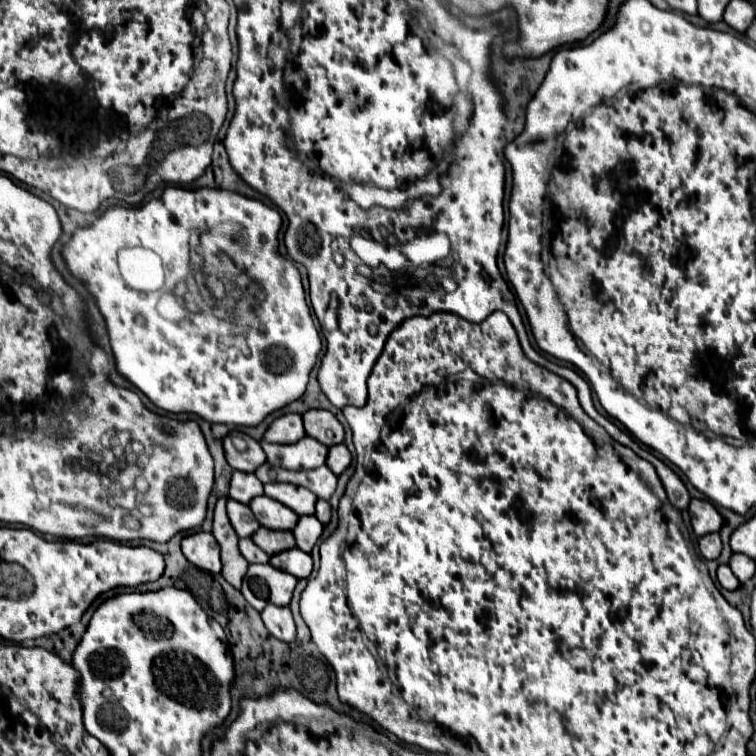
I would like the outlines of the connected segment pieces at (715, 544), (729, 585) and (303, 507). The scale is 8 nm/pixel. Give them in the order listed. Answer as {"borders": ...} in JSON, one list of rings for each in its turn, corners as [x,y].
{"borders":[[[[717,532],[713,534],[705,534],[699,538],[699,550],[703,554],[703,558],[707,560],[715,560],[721,554],[721,538]]],[[[719,564],[717,578],[719,578],[719,584],[721,584],[725,590],[737,590],[737,588],[739,588],[739,580],[735,578],[735,574],[731,572],[731,568],[729,568],[727,564]]],[[[273,482],[273,484],[265,484],[265,494],[277,502],[283,502],[291,510],[295,510],[299,516],[315,514],[317,496],[303,486],[295,486],[289,482],[283,482],[283,484]]]]}

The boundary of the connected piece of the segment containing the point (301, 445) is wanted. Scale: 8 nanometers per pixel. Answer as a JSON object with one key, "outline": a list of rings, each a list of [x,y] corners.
{"outline":[[[303,436],[295,444],[269,444],[261,442],[271,466],[281,466],[287,470],[311,470],[319,468],[327,460],[329,448],[309,436]]]}

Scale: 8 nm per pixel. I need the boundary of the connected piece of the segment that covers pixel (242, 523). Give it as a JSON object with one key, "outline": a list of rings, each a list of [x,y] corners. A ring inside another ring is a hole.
{"outline":[[[229,498],[227,500],[227,514],[229,514],[231,526],[235,528],[235,532],[237,532],[239,538],[251,536],[259,528],[257,518],[253,516],[253,512],[251,512],[251,508],[247,504],[241,504],[241,502]]]}

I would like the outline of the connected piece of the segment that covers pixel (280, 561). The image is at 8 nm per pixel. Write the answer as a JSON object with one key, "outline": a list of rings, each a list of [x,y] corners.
{"outline":[[[297,548],[273,554],[269,564],[279,568],[279,570],[283,570],[283,572],[293,574],[295,578],[307,578],[311,574],[311,570],[313,570],[311,556],[305,554],[303,550],[297,550]]]}

